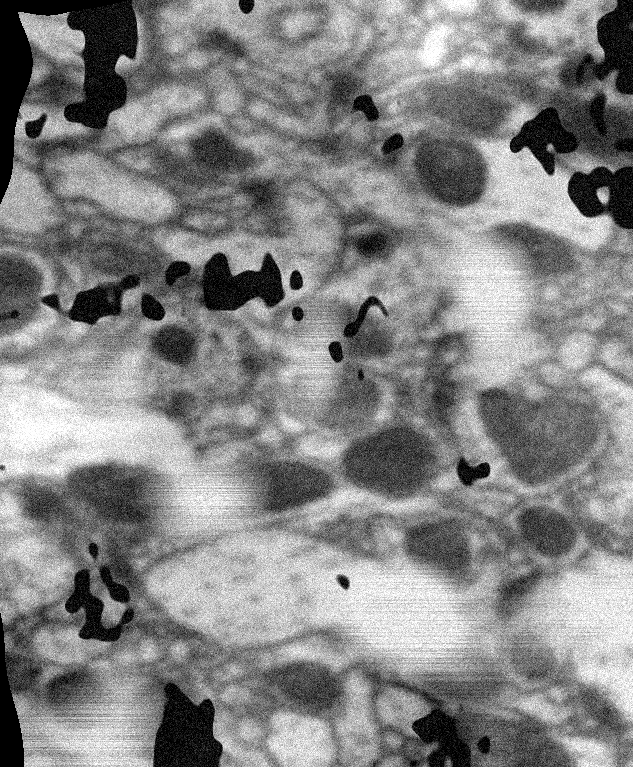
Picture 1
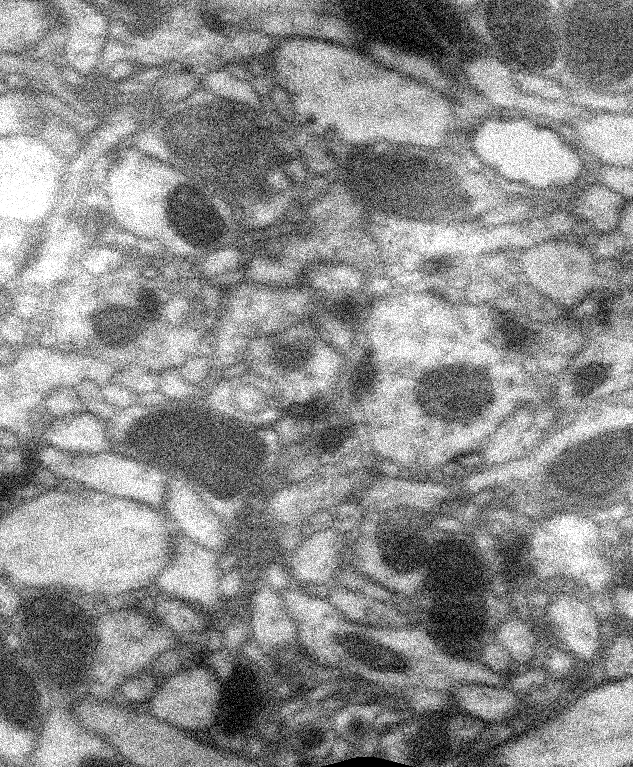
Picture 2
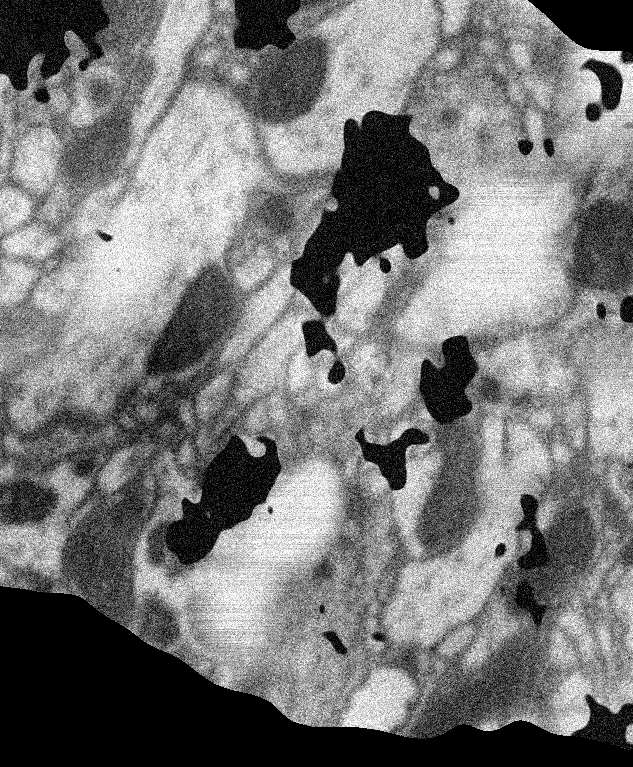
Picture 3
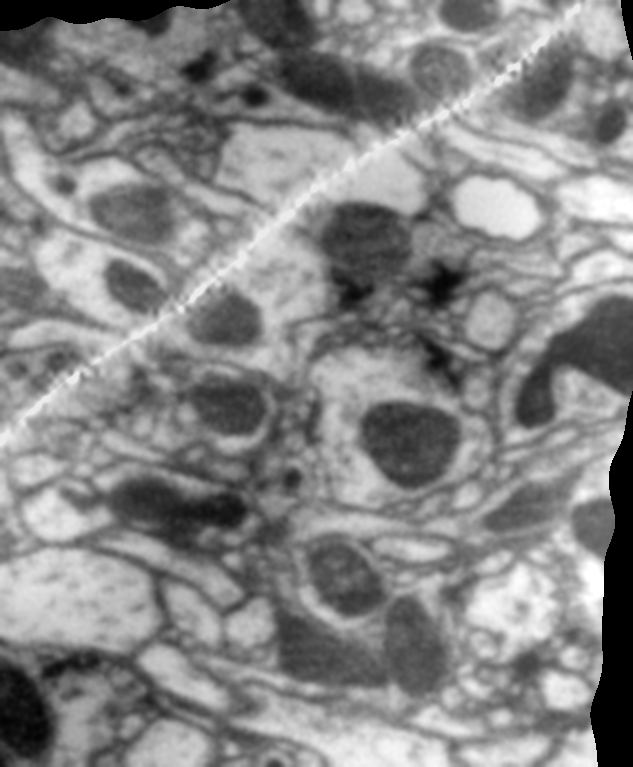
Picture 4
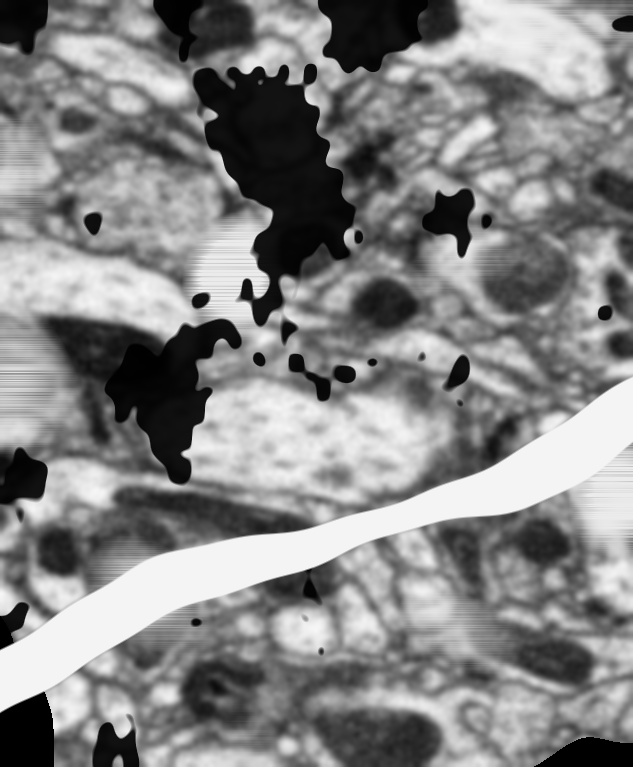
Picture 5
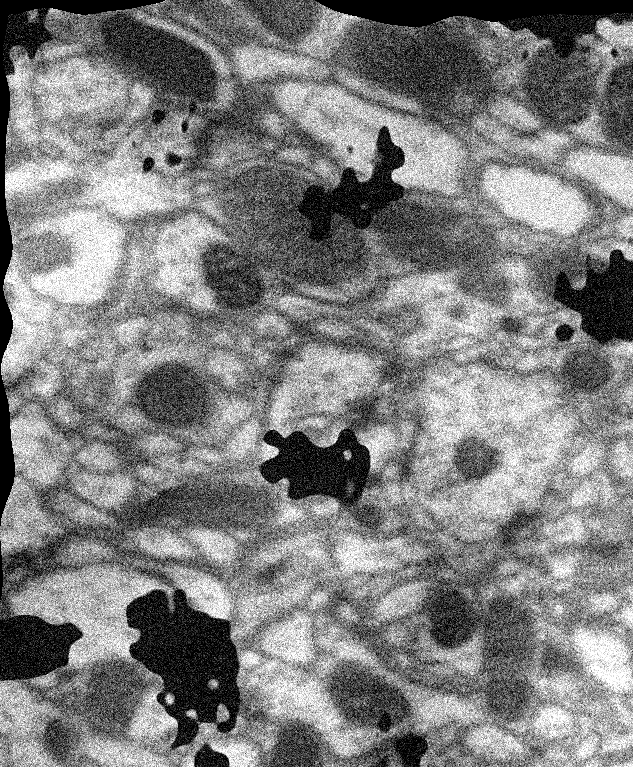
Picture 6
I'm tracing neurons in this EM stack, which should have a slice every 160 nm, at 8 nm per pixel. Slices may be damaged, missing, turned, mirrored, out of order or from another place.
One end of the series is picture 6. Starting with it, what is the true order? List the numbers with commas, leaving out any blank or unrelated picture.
6, 2, 4, 1, 5, 3

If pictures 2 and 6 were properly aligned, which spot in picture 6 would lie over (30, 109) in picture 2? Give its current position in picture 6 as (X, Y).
(74, 176)

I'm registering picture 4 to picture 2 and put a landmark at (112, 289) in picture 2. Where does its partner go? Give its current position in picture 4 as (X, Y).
(42, 362)

